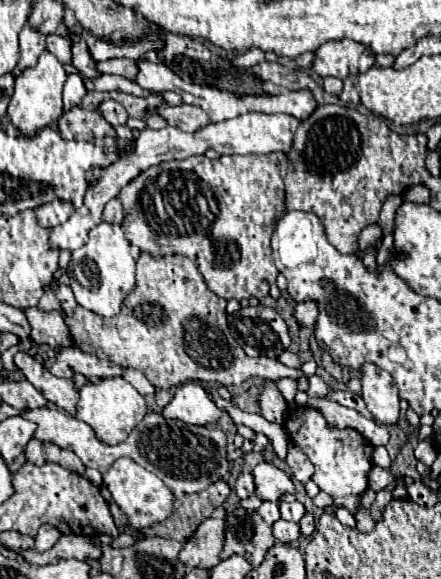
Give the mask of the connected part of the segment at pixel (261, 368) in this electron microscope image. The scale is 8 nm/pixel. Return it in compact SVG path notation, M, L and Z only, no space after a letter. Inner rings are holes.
M142 252L140 258L138 258L138 262L136 262L136 288L134 288L134 292L124 300L120 314L116 314L116 316L112 316L112 318L104 318L104 316L98 316L98 314L90 312L90 310L84 310L82 306L78 306L78 308L74 310L74 316L66 316L64 312L62 312L62 316L64 316L64 320L66 320L68 328L70 328L70 334L72 334L74 344L76 344L82 352L88 352L88 354L94 354L94 356L98 356L98 358L110 360L110 362L114 362L116 366L122 366L122 368L136 368L136 370L140 370L140 372L154 384L154 388L168 388L168 390L170 390L170 388L176 388L176 386L180 386L180 384L184 384L184 382L194 382L194 380L208 382L208 384L210 384L210 382L216 382L216 384L220 384L220 386L232 386L232 384L238 386L238 384L242 384L244 380L254 378L254 376L260 376L260 378L266 378L266 380L298 378L298 376L302 376L302 372L300 372L298 368L282 366L278 360L272 360L272 358L248 358L246 352L238 346L238 342L232 338L232 334L230 334L230 330L228 330L228 324L226 324L226 310L224 310L224 308L226 308L226 300L224 300L224 298L218 298L212 290L206 288L204 278L202 278L202 274L198 272L198 266L196 266L190 258L186 258L186 256L164 256L164 258L156 260L156 258L152 258L150 254Z

